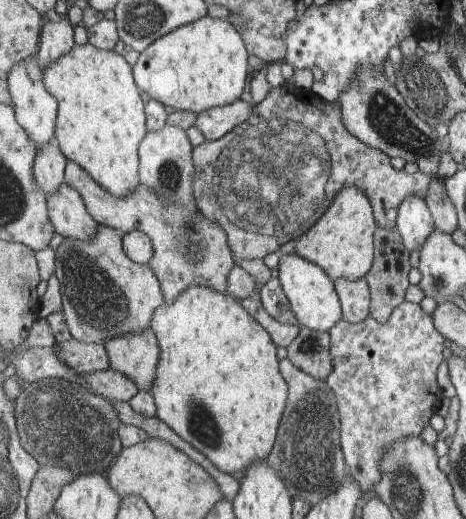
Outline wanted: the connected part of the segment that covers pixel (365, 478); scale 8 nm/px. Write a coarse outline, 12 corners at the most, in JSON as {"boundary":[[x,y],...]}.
{"boundary":[[406,301],[330,332],[346,466],[366,499],[383,456],[445,393],[448,339]]}

